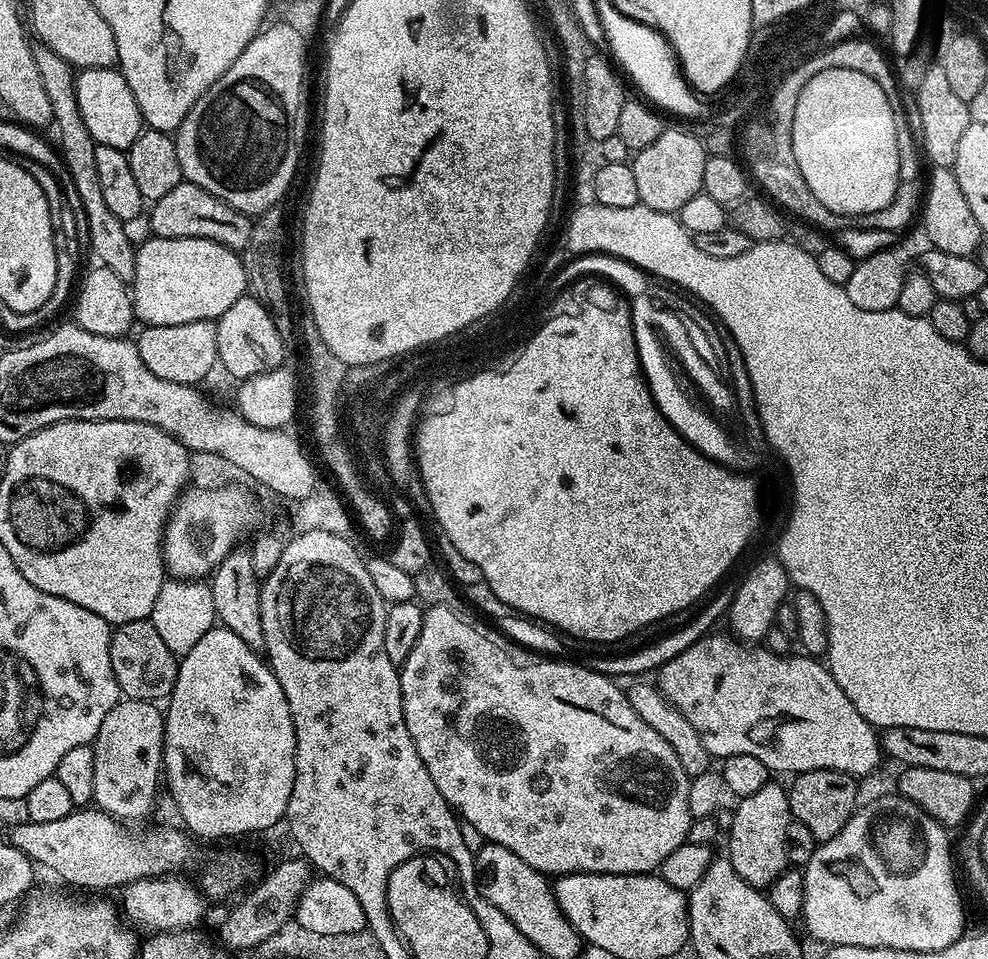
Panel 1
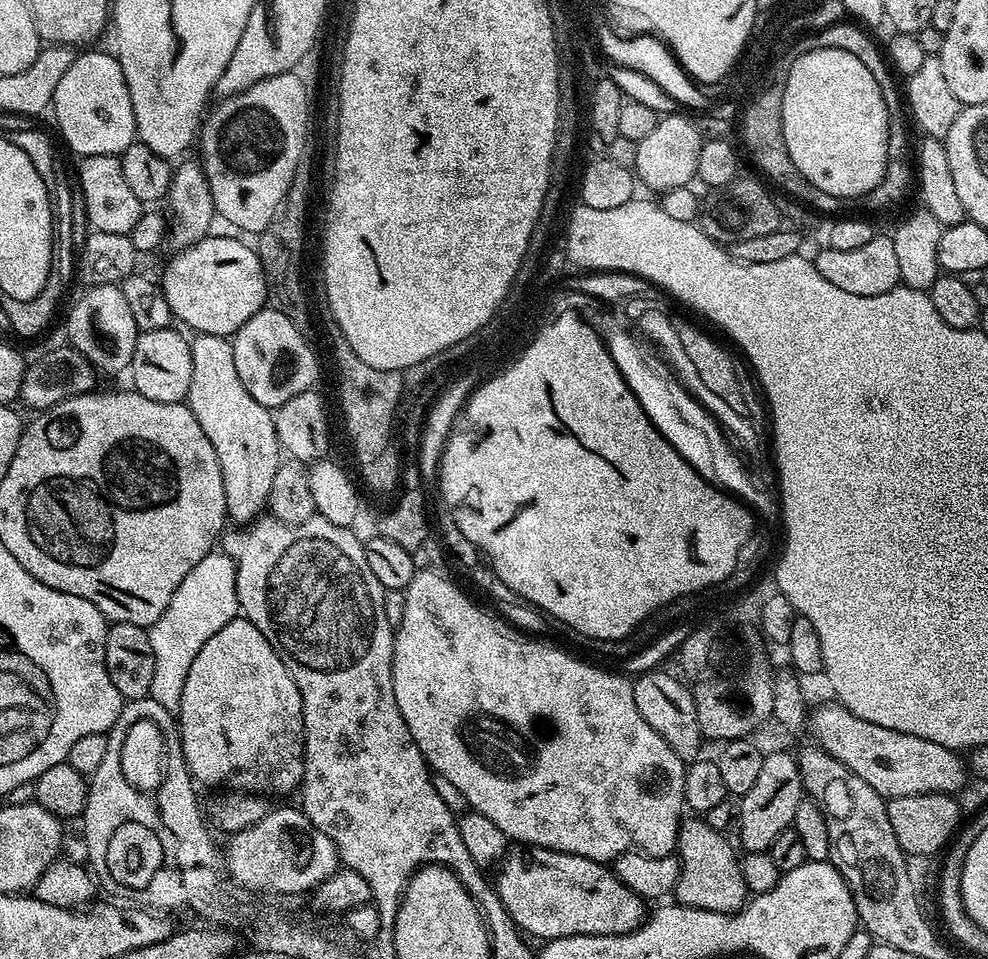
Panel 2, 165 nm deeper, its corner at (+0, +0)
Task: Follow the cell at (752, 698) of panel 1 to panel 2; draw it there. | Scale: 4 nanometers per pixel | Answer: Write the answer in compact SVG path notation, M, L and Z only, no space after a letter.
M839 702L831 703L820 704L813 712L811 709L811 739L838 758L842 766L858 774L862 782L874 786L877 794L893 800L906 794L959 793L959 788L964 784L964 772L966 776L966 764L959 751L938 746L938 742L930 742L914 734L902 734L898 730L886 730L886 726L874 726L874 722L866 722L850 714L850 710L843 708Z

